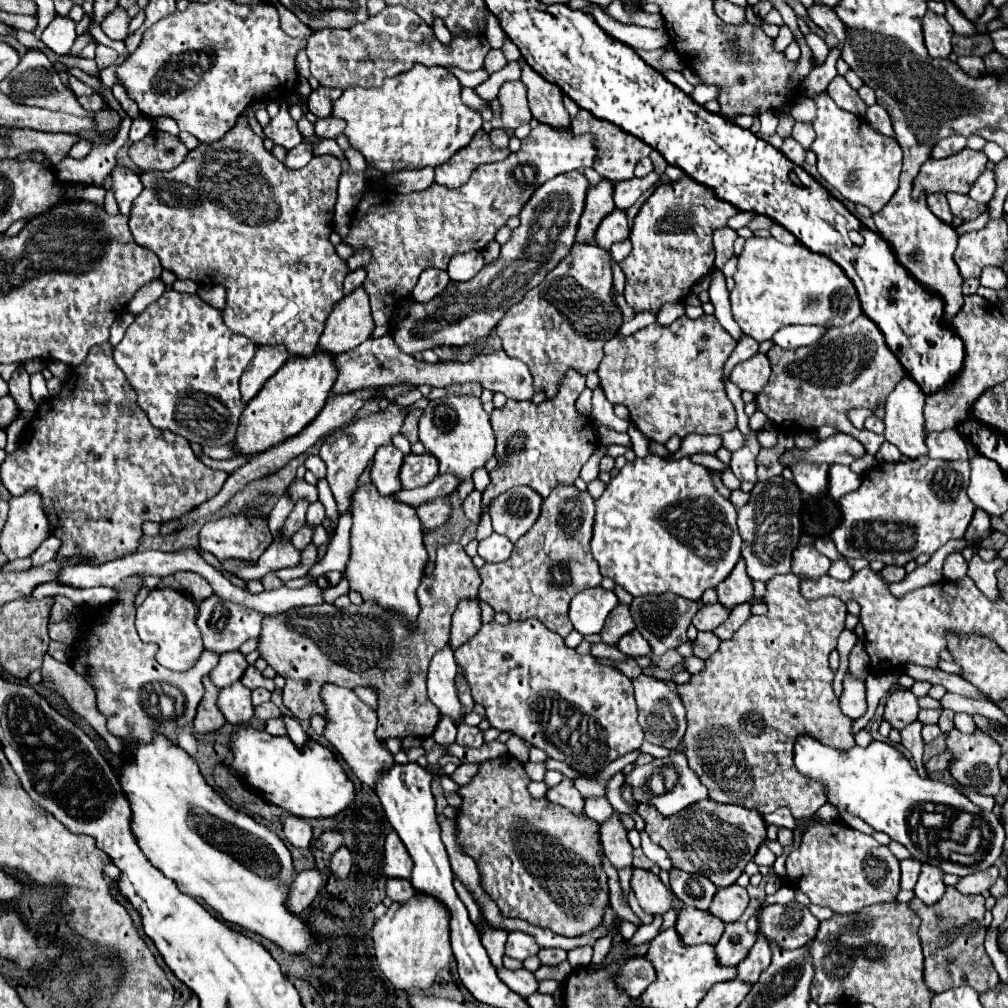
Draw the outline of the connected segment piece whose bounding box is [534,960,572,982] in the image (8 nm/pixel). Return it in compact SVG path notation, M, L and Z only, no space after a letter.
M564 960L564 962L558 964L558 966L540 966L540 968L534 972L534 976L536 976L538 980L552 978L552 980L562 982L570 972L572 972L572 966L568 964L568 960Z

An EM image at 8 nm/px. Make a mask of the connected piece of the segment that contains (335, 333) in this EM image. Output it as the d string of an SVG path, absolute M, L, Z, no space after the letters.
M360 286L348 296L344 296L338 304L334 304L318 348L332 354L348 352L350 348L368 340L372 332L374 320L370 312L370 300L366 290Z

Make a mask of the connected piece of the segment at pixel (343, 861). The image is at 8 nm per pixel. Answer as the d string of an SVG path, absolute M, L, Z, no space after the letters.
M342 846L334 856L332 856L332 862L330 862L330 870L336 878L340 880L346 880L348 874L350 874L350 868L352 868L352 856L348 852L346 846Z

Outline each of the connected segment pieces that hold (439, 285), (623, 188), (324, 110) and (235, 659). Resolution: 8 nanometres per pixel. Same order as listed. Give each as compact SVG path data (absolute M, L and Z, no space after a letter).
M426 268L412 290L412 298L418 302L430 302L434 296L438 296L446 288L448 282L450 282L450 276L446 270Z
M650 172L648 176L642 176L642 178L630 178L630 180L622 180L614 186L614 202L616 202L616 208L630 208L642 192L646 192L650 186L658 184L660 180L660 174L658 172Z
M320 86L320 88L312 90L312 94L308 96L308 110L312 114L316 114L318 118L326 118L332 114L332 104L340 94L342 94L342 90L338 90L338 88Z
M242 652L222 654L218 666L212 672L212 682L216 684L216 688L226 688L226 686L234 684L236 680L240 680L242 672L246 668L248 668L248 662L244 660Z

